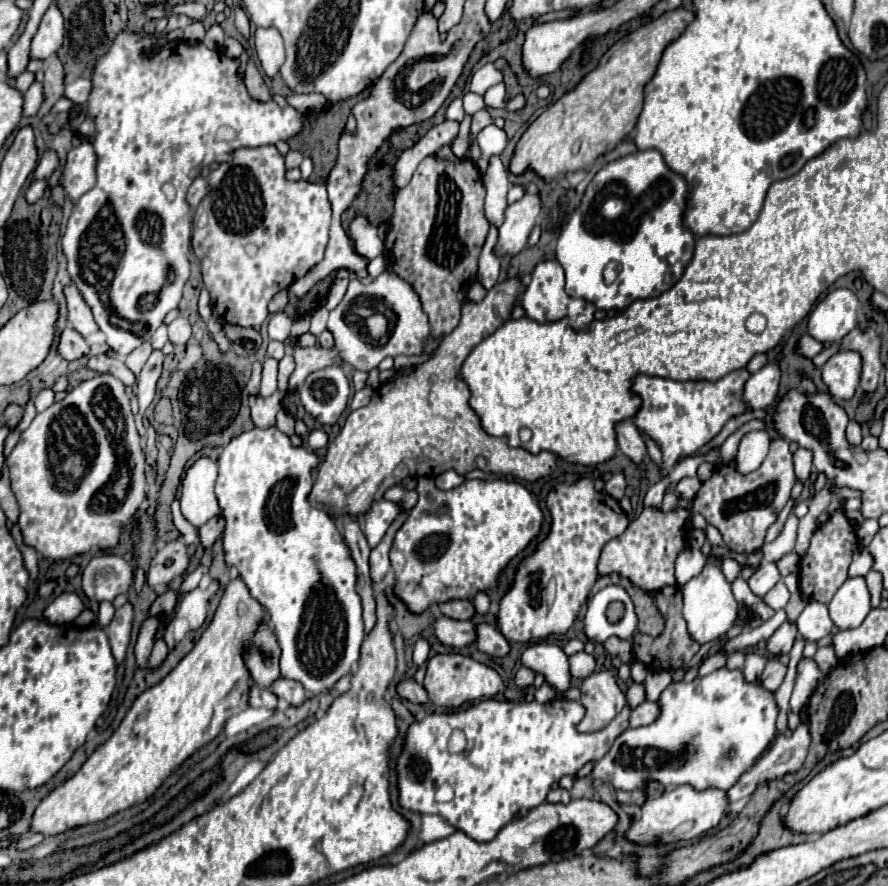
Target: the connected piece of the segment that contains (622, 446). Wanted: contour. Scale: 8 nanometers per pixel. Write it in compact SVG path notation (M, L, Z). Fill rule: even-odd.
M619 422L615 426L615 434L617 434L617 446L619 450L629 456L635 464L641 464L645 460L645 442L639 434L639 430L629 424L629 422Z

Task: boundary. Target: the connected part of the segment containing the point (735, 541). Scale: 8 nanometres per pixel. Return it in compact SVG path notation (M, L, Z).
M783 438L771 442L769 454L763 464L751 472L741 474L731 462L715 466L709 480L705 480L693 498L693 510L703 514L707 524L713 524L729 550L733 552L757 552L765 542L765 534L777 520L779 512L791 498L791 488L797 476L793 470L793 454Z

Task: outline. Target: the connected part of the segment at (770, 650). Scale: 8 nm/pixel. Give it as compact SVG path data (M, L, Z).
M785 622L769 640L767 640L767 648L765 648L765 656L783 656L789 654L793 642L797 638L797 626L791 622Z

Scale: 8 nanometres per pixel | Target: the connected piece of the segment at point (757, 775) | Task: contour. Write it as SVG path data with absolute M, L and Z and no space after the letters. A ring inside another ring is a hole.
M805 722L799 724L793 736L779 736L769 754L765 754L763 760L759 760L749 772L745 772L745 776L741 776L741 780L737 780L737 784L733 784L733 788L727 790L729 802L751 796L761 782L783 778L787 772L799 770L807 758L809 742L811 736Z

